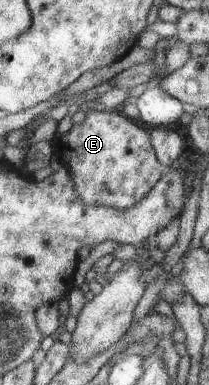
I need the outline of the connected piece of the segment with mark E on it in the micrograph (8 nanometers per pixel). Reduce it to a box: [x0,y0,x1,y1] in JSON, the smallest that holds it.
[51,108,166,210]

